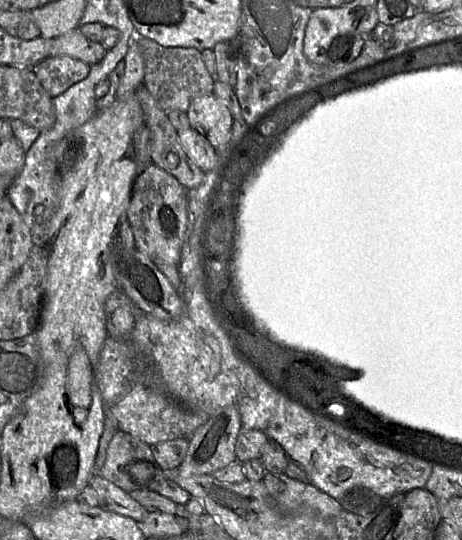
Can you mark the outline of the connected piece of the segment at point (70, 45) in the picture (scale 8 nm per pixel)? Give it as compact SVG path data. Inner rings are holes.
M76 28L54 39L50 56L66 55L93 65L100 62L106 52L100 42L90 41Z

